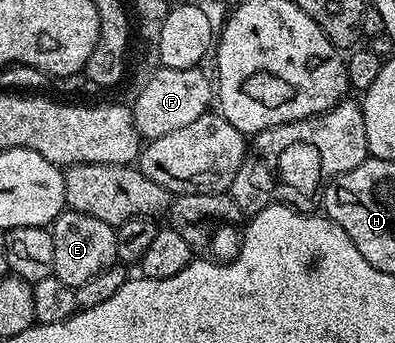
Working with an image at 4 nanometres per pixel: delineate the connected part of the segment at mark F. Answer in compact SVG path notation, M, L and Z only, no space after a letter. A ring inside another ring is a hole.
M160 67L149 77L148 84L136 95L136 104L130 107L132 121L145 140L166 137L166 133L174 133L174 129L182 129L182 125L190 125L190 121L209 114L211 107L208 106L214 103L214 83L202 72L200 67Z

